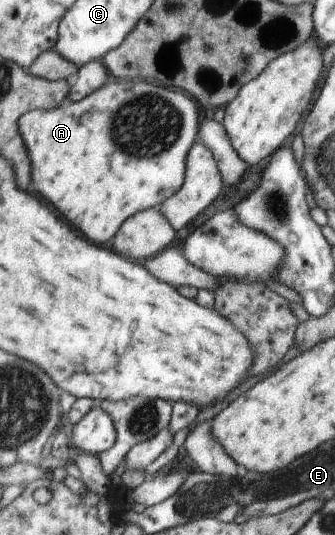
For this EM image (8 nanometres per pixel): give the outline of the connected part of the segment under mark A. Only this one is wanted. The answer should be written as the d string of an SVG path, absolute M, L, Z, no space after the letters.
M122 79L106 83L84 99L63 107L29 111L19 119L18 129L31 155L31 163L35 163L35 187L39 187L77 231L83 231L93 243L103 245L112 242L131 215L160 208L171 195L179 192L186 182L186 163L199 131L199 109L181 89L167 89L151 80Z

